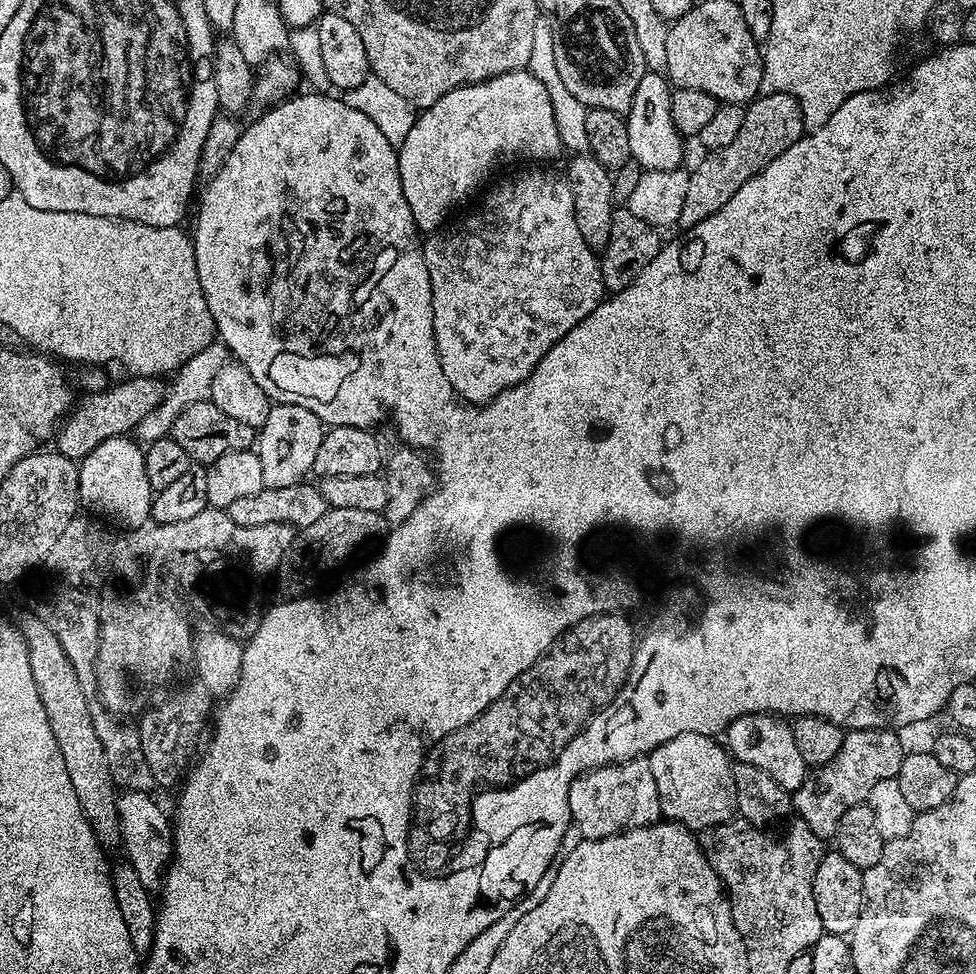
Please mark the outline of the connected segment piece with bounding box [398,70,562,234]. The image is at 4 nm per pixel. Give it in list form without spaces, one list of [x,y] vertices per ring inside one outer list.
[[[507,72],[481,84],[456,88],[419,113],[410,134],[406,134],[406,142],[398,146],[400,181],[408,212],[414,214],[413,222],[421,233],[431,234],[449,219],[452,207],[462,203],[499,164],[511,160],[552,160],[560,148],[562,141],[550,94],[531,72]]]

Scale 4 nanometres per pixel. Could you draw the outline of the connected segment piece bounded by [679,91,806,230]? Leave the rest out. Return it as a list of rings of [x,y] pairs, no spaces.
[[[765,91],[757,96],[744,108],[742,130],[738,130],[738,138],[734,138],[730,146],[709,151],[705,155],[708,157],[696,169],[691,169],[688,178],[690,190],[686,192],[679,227],[690,230],[698,222],[710,218],[710,214],[722,210],[722,206],[726,206],[726,202],[730,202],[730,198],[734,198],[734,194],[738,194],[738,190],[750,182],[750,178],[770,166],[778,154],[786,154],[786,150],[790,150],[790,146],[794,146],[794,142],[798,142],[805,134],[802,106],[790,94]]]

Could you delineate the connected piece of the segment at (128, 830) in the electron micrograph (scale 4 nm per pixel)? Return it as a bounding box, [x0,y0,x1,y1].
[116,791,174,894]

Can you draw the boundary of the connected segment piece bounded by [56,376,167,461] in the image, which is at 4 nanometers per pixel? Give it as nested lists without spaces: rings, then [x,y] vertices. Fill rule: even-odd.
[[[138,376],[129,377],[128,381],[118,386],[108,386],[99,392],[91,392],[83,395],[84,398],[77,401],[77,404],[71,409],[70,415],[65,417],[60,426],[60,433],[56,438],[56,450],[64,457],[70,457],[71,460],[79,461],[89,453],[93,452],[107,438],[123,436],[135,431],[139,422],[150,414],[154,408],[163,402],[167,392],[167,385],[159,377]]]

